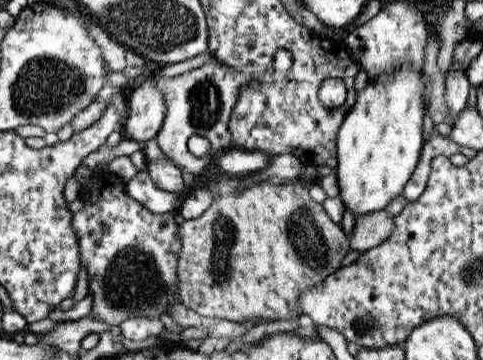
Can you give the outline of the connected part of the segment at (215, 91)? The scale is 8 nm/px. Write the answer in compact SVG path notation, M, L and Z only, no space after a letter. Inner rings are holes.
M211 57L211 61L197 67L185 74L163 78L155 78L157 89L163 91L167 114L163 122L162 130L157 134L159 148L169 157L169 160L179 168L193 174L200 174L204 168L221 152L234 148L233 138L229 135L228 123L232 115L233 107L241 94L246 81L241 72L223 64L217 57ZM191 136L203 136L211 142L211 152L199 158L193 156L187 148L187 142Z

